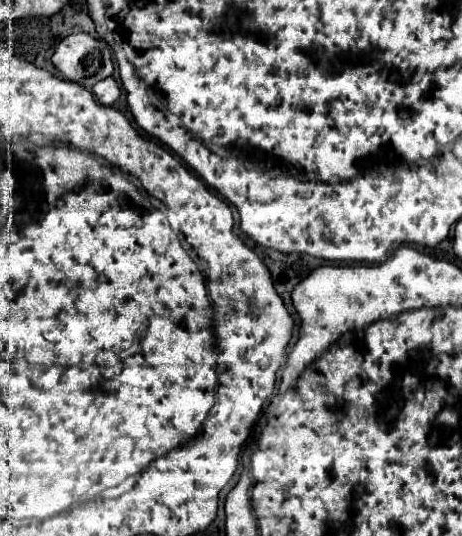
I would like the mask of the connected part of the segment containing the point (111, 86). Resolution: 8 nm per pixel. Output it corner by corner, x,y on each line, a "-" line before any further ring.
109,77
109,79
103,79
99,81
95,87
93,87
93,93
97,95
97,99
103,103
103,105
113,105
121,91
119,91
119,83
115,77

